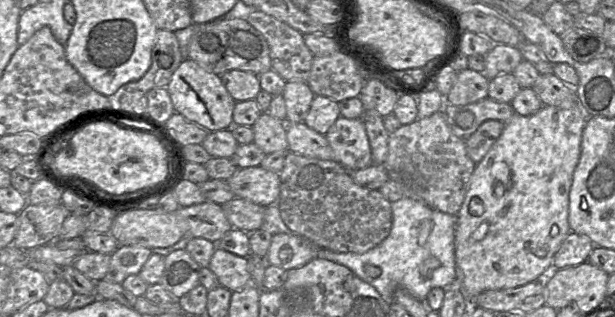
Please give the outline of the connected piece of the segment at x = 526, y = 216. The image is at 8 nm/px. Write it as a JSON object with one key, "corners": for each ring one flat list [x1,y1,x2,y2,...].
{"corners":[[579,103,568,109,543,106,528,116,514,113,504,122,500,137,476,164,455,228,458,288,469,301,486,290,515,288,542,279,543,272,553,264,554,255,571,232,569,194,586,120]]}

